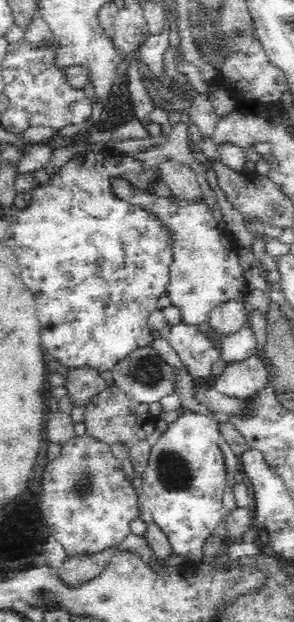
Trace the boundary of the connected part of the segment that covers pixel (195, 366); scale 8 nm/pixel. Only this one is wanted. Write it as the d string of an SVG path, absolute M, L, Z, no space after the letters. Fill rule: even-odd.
M183 323L172 325L167 335L171 347L179 354L182 364L192 375L195 385L211 382L211 367L221 359L222 352L199 326Z

